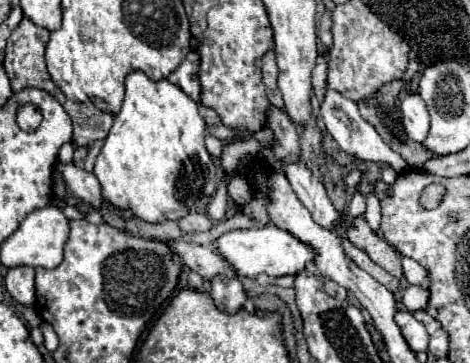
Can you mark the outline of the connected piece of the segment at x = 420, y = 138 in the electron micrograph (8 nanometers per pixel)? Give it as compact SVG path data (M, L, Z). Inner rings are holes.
M410 94L402 100L402 124L406 128L406 134L414 142L424 142L430 128L430 118L426 104L418 94Z

